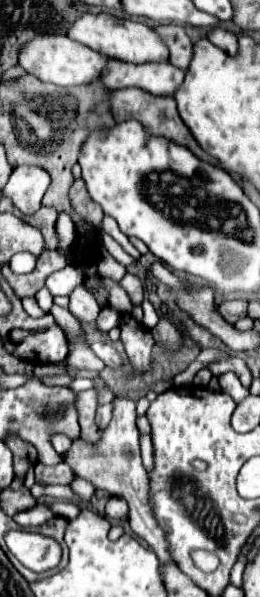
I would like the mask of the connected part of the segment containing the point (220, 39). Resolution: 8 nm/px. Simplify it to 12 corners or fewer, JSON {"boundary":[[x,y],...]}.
{"boundary":[[221,27],[209,33],[209,41],[231,57],[237,55],[237,37]]}

